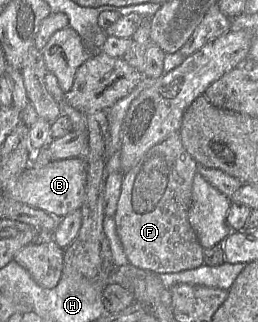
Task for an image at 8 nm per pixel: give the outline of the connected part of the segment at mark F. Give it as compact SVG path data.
M179 132L150 148L140 161L124 173L114 215L116 229L129 263L156 274L175 273L204 264L204 248L189 222L193 179L198 163L182 144Z

